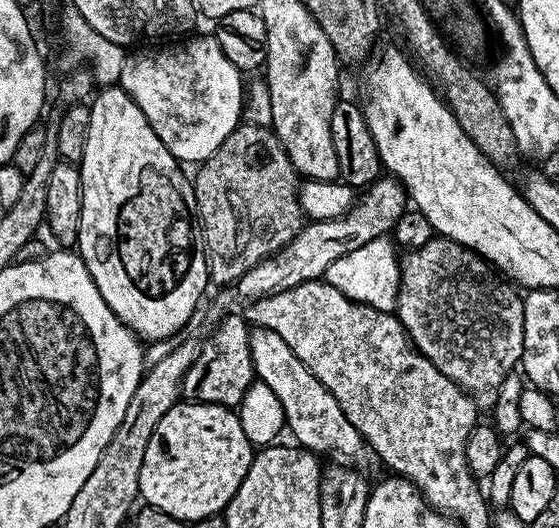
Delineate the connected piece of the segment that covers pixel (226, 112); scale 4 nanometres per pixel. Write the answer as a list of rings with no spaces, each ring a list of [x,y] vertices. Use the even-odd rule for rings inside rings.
[[[217,38],[189,39],[182,41],[187,43],[178,48],[158,45],[155,51],[146,51],[143,55],[127,54],[120,85],[134,98],[136,105],[140,105],[144,117],[148,117],[152,129],[156,129],[156,137],[164,141],[168,153],[183,165],[200,165],[220,149],[224,137],[235,131],[242,119],[244,75],[232,65],[232,61],[228,61],[228,57],[224,57],[224,49],[220,49]]]

